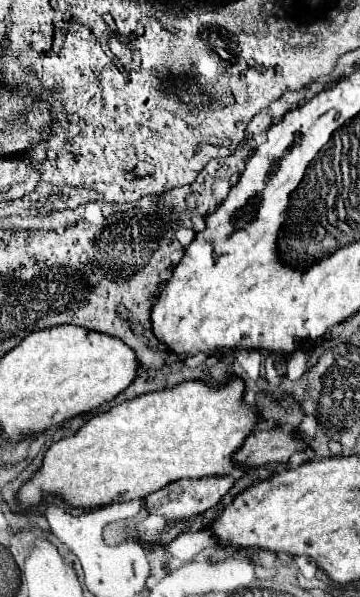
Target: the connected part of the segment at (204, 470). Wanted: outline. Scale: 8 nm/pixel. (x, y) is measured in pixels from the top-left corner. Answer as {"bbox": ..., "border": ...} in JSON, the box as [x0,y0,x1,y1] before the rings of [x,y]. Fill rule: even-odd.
{"bbox":[17,377,259,509],"border":[[[231,377],[221,385],[191,379],[169,389],[143,393],[135,399],[123,401],[111,407],[107,413],[95,413],[75,435],[63,437],[49,447],[43,467],[19,489],[17,499],[25,509],[41,503],[47,495],[61,495],[73,507],[95,507],[127,499],[141,499],[167,483],[185,477],[195,479],[235,473],[239,465],[233,461],[233,455],[259,423],[259,409],[251,407],[243,399],[243,389],[245,383],[239,377]]]}

